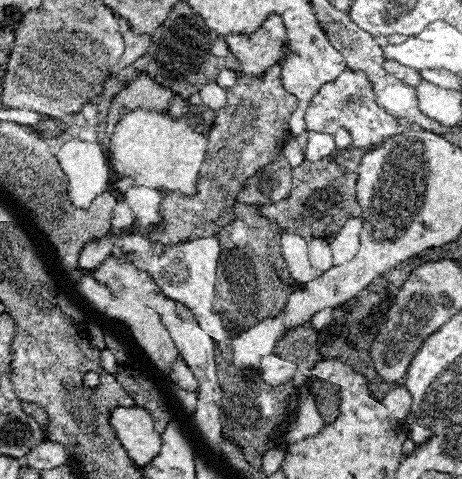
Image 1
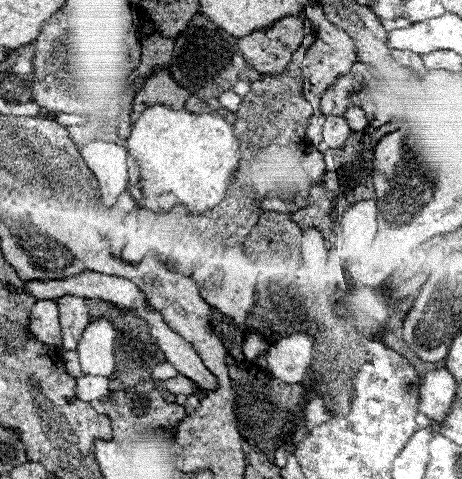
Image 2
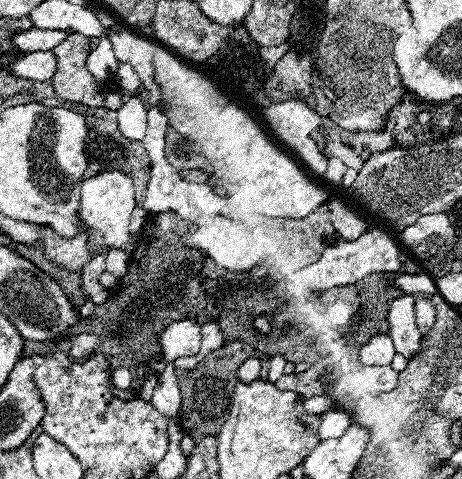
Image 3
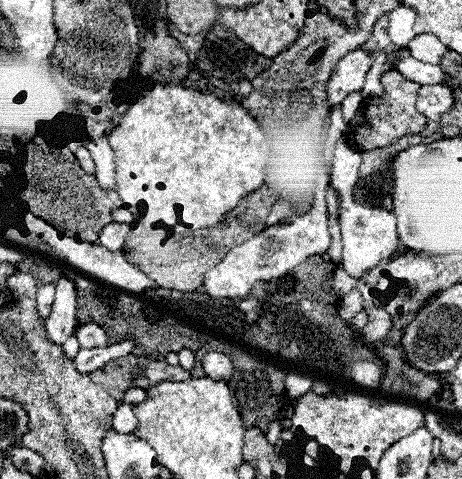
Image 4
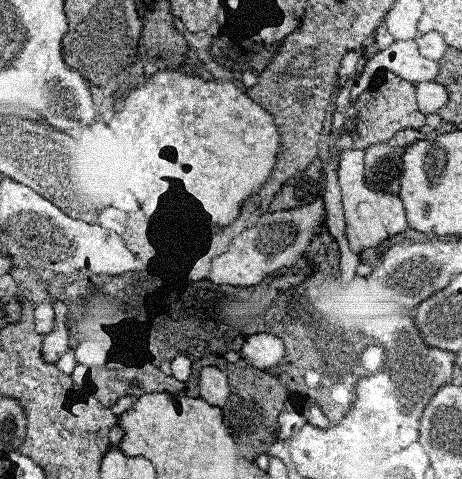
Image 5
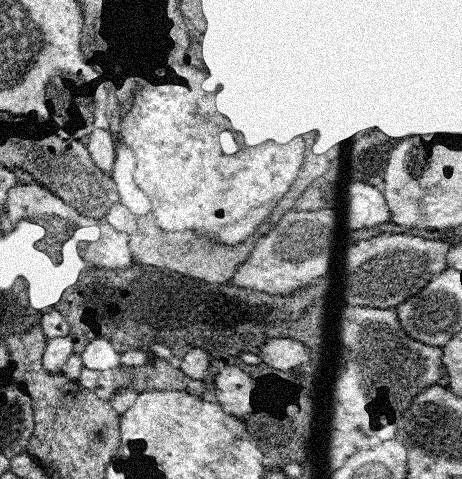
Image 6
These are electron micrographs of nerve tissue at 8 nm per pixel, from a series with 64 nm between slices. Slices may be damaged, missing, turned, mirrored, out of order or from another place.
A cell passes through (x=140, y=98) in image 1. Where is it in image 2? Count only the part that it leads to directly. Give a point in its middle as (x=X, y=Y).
(x=160, y=87)

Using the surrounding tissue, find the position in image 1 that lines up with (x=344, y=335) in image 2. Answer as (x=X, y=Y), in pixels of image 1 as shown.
(x=304, y=329)

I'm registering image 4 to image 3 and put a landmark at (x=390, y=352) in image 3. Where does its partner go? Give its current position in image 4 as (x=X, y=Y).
(x=78, y=333)

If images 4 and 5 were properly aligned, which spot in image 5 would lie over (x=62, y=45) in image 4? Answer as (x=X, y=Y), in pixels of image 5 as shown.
(x=66, y=33)

